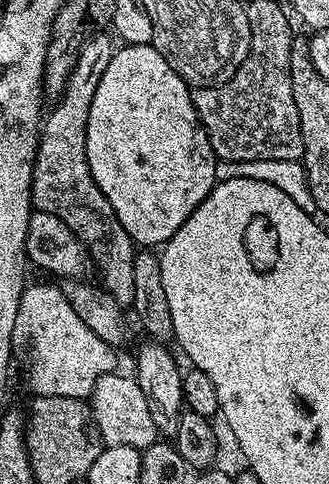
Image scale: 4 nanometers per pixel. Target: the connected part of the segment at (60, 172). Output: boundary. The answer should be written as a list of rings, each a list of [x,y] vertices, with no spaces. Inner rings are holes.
[[[96,35],[85,43],[77,67],[73,67],[73,75],[69,75],[67,89],[54,102],[55,110],[52,113],[50,110],[42,122],[39,149],[35,152],[31,199],[38,212],[57,215],[57,219],[61,219],[61,223],[65,223],[69,231],[77,235],[77,239],[91,256],[92,266],[96,270],[99,268],[98,280],[102,288],[111,293],[119,305],[127,307],[133,299],[133,263],[137,246],[125,227],[121,227],[101,187],[97,187],[89,171],[85,151],[93,91],[97,91],[97,83],[101,83],[101,75],[105,67],[109,67],[113,52],[112,38],[103,36],[107,35]]]

